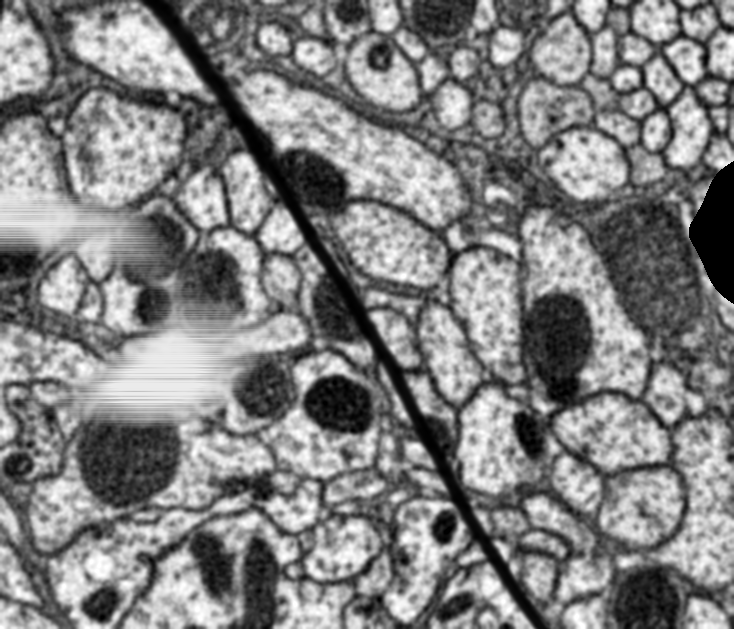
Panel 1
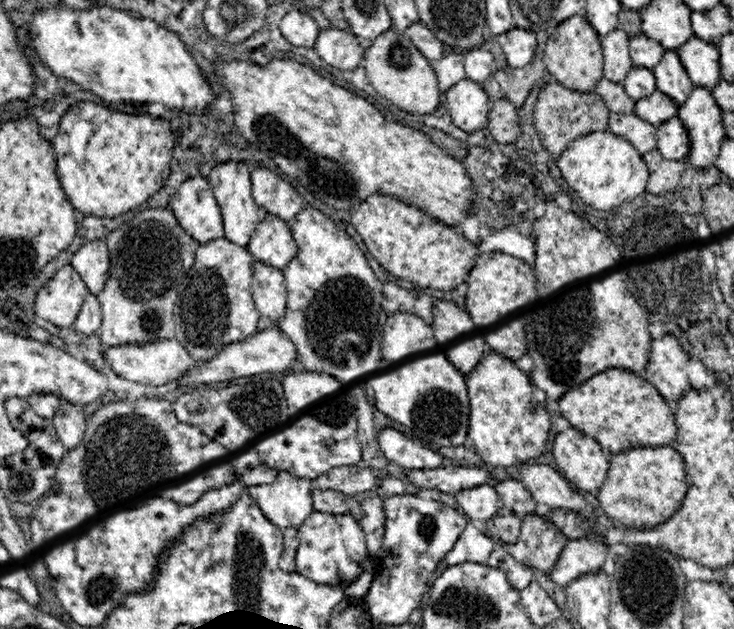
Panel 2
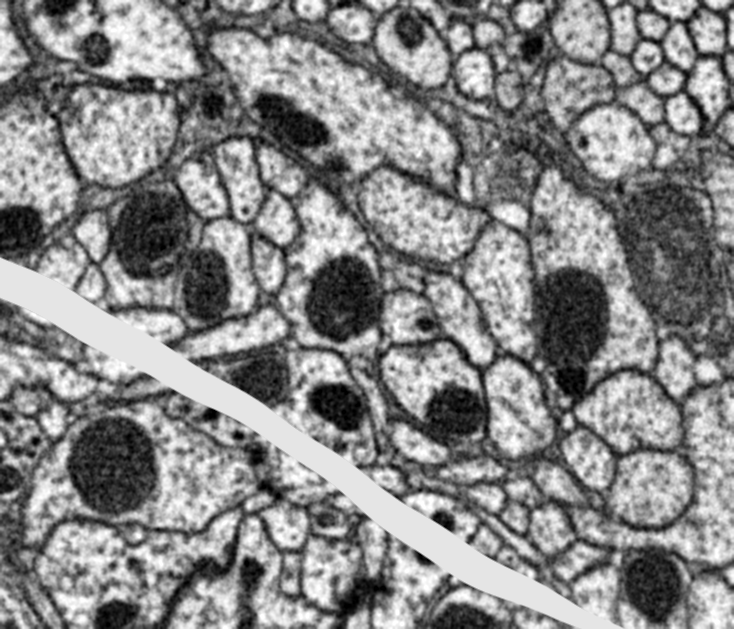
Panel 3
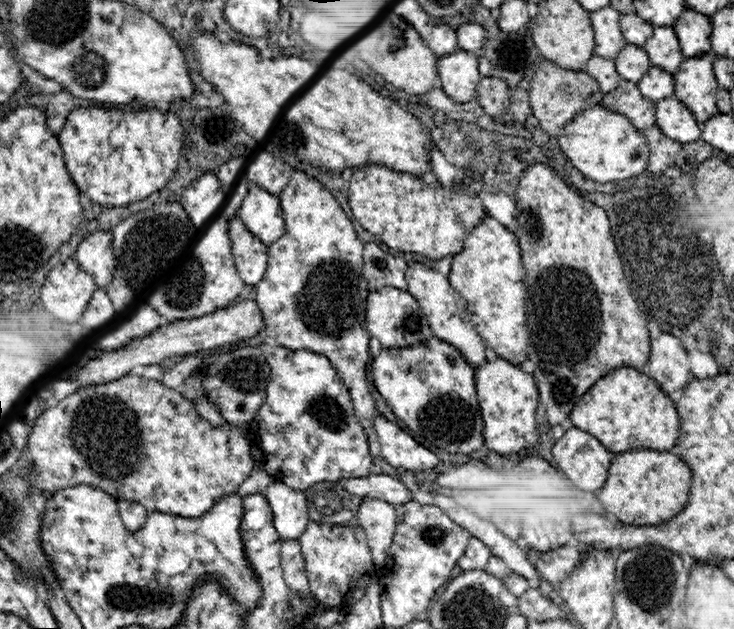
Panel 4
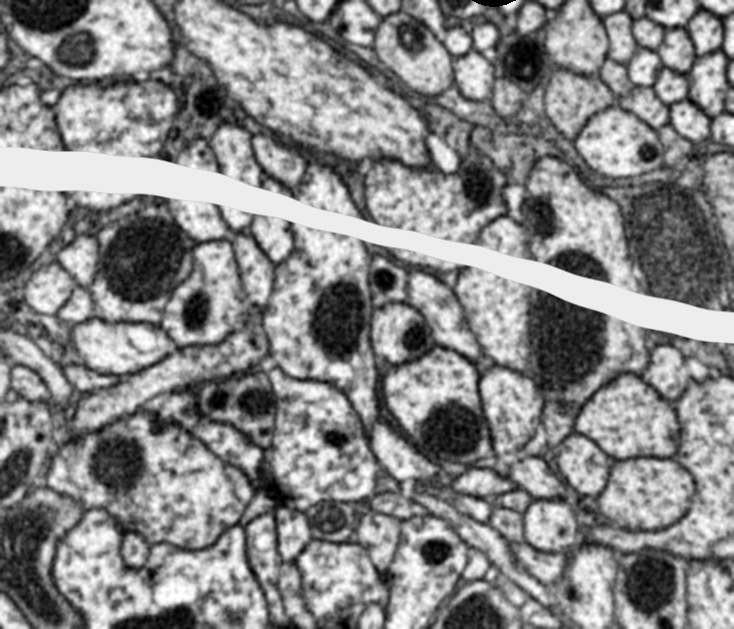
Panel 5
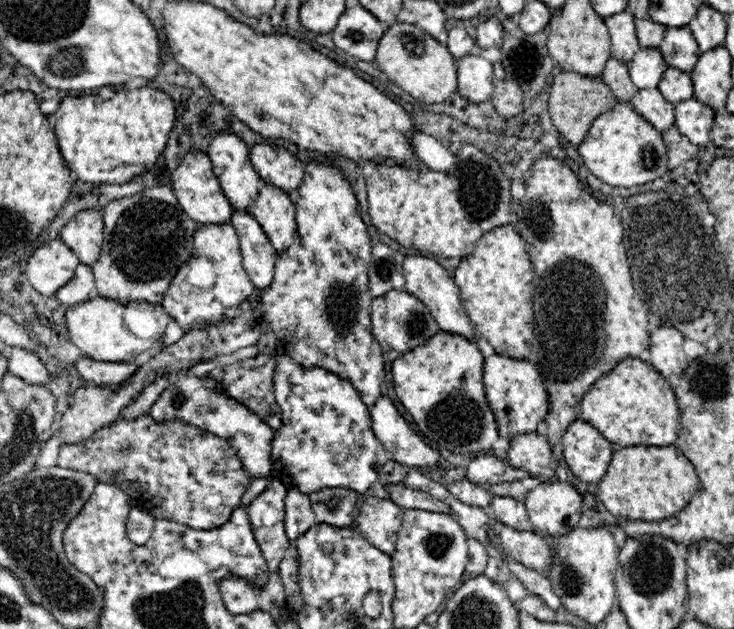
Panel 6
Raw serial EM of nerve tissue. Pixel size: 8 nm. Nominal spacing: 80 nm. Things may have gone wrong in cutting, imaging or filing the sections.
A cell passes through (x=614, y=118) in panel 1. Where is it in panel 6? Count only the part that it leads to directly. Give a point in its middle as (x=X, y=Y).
(x=649, y=102)

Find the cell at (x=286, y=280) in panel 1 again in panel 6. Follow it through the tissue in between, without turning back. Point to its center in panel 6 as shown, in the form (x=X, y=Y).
(x=260, y=256)

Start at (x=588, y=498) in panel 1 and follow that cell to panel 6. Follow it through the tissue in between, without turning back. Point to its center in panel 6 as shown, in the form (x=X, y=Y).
(x=586, y=451)

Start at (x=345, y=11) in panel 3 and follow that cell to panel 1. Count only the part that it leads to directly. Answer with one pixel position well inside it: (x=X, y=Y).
(x=316, y=57)

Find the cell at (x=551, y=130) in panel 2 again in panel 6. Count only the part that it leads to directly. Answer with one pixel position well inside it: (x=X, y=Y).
(x=575, y=101)

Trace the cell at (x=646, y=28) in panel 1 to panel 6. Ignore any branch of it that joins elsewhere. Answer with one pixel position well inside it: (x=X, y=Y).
(x=672, y=4)

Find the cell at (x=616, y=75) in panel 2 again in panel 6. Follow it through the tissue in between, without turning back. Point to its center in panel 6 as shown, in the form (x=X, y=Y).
(x=624, y=43)

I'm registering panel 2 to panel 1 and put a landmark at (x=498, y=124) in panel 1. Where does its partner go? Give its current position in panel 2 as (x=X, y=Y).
(x=511, y=131)

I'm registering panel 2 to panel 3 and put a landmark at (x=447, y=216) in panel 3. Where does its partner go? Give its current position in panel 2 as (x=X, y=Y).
(x=448, y=237)

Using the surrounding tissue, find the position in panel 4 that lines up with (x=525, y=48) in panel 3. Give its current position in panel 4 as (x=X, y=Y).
(x=506, y=55)

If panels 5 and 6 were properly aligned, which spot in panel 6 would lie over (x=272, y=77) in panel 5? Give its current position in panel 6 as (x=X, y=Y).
(x=269, y=93)

